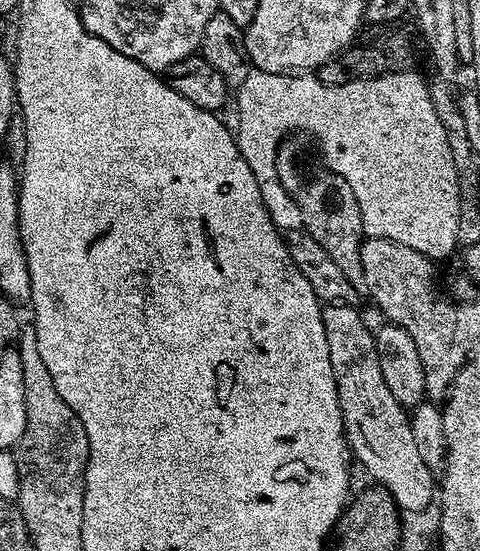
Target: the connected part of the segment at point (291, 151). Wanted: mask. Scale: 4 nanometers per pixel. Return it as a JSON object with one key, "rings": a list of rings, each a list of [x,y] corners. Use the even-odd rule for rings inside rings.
{"rings":[[[293,142],[281,144],[275,158],[274,171],[281,178],[287,193],[301,206],[302,231],[311,235],[317,246],[321,246],[321,250],[325,250],[325,254],[333,258],[341,274],[349,278],[356,290],[365,289],[365,274],[361,268],[361,246],[365,239],[361,206],[357,206],[357,198],[353,198],[353,190],[349,190],[349,184],[322,163],[303,163],[305,154]]]}

